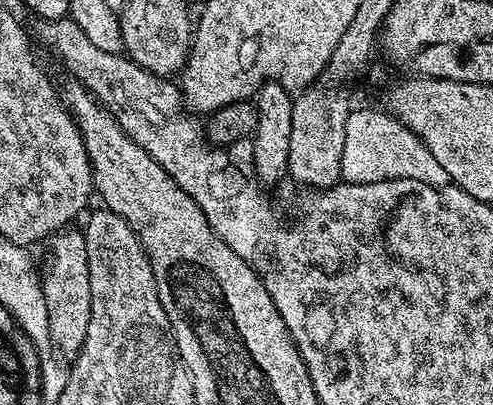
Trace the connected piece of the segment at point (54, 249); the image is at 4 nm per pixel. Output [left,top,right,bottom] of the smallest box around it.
[42,228,90,356]

